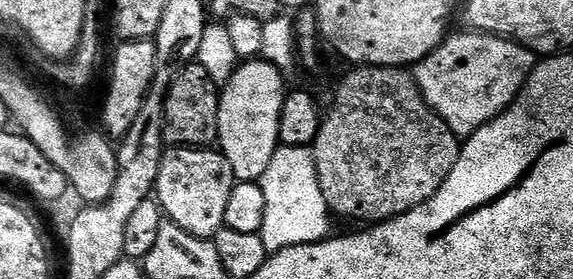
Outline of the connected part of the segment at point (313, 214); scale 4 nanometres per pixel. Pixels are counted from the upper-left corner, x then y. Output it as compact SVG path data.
M279 146L266 165L266 173L258 180L266 197L266 218L262 220L260 237L270 253L290 249L296 245L323 243L329 238L334 222L322 197L322 185L318 185L318 169L314 169L314 153L311 147Z

